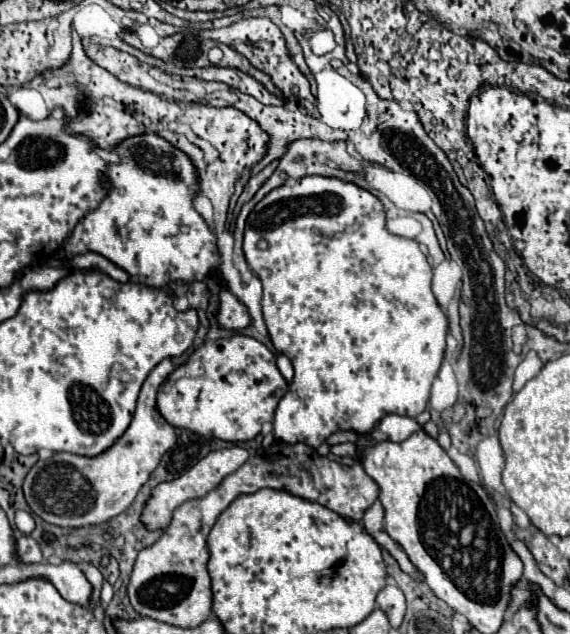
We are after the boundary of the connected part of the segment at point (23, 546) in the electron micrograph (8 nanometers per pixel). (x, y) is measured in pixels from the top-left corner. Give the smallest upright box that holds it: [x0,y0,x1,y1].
[17,535,43,565]

